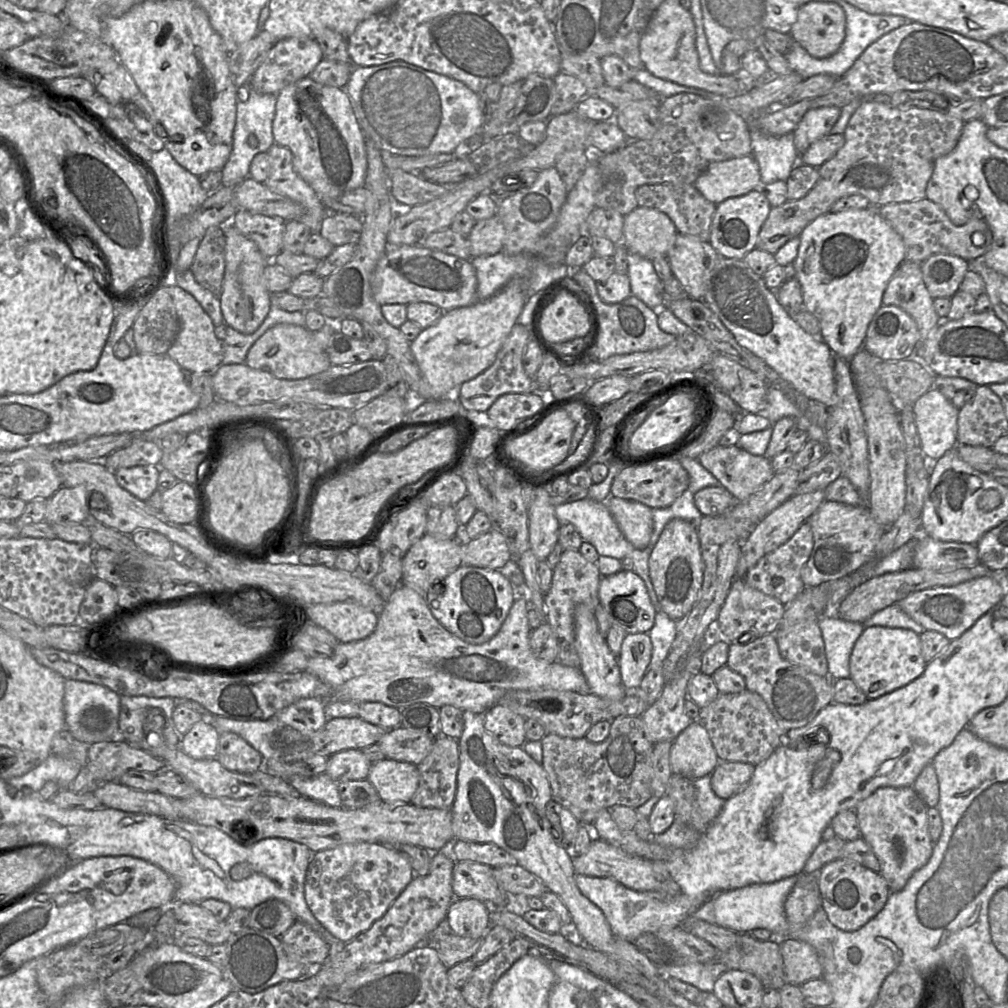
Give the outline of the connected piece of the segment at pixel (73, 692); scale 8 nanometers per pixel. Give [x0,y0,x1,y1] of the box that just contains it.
[64,679,123,745]

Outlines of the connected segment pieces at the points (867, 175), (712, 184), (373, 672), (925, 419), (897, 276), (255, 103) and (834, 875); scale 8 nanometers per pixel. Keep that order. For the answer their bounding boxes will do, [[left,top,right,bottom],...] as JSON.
[[756,101,965,255],[693,154,761,205],[276,584,591,735],[911,389,958,460],[882,261,942,344],[221,84,277,187],[817,859,890,932]]

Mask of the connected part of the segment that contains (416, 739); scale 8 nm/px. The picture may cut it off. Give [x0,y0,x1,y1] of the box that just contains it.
[377,726,435,765]

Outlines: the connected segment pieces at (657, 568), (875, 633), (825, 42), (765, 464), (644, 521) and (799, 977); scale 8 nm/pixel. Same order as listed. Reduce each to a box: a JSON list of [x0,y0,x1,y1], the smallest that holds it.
[[648,519,704,622],[849,626,926,700],[790,1,846,58],[698,445,774,501],[605,495,653,549],[779,939,822,986]]

